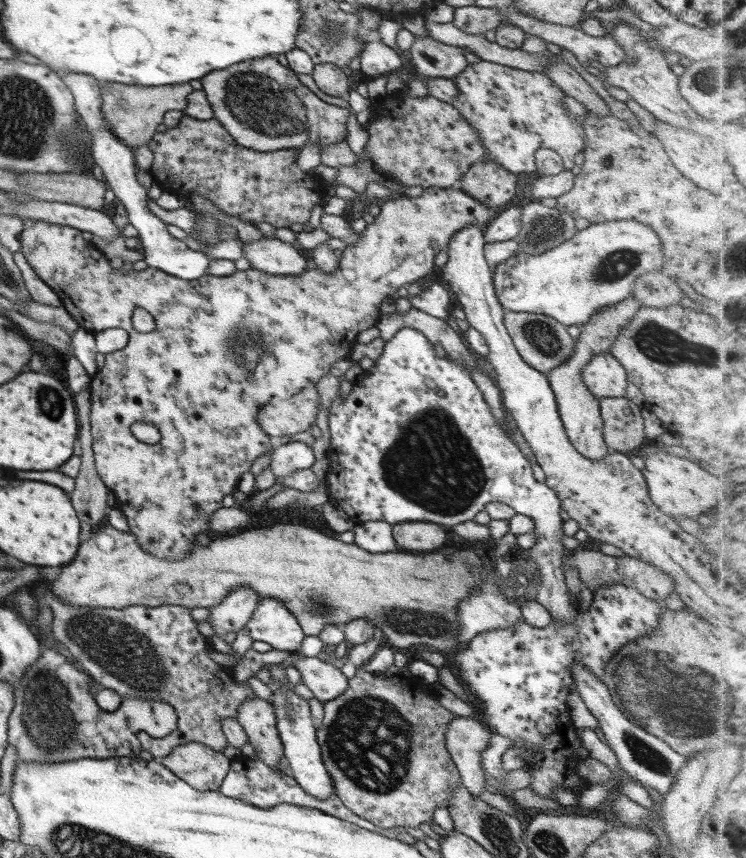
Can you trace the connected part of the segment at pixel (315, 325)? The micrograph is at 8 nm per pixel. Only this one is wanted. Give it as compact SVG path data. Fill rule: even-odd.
M461 188L424 189L422 196L409 198L402 196L389 201L381 207L374 222L367 224L366 229L360 234L360 241L356 245L347 246L343 250L339 265L333 272L324 272L321 268L310 268L302 274L292 276L276 276L261 270L248 269L235 271L228 276L204 275L203 277L189 281L176 275L168 274L159 268L147 267L140 272L135 270L126 271L122 267L114 269L110 267L107 256L91 242L82 238L82 232L70 226L50 224L43 220L24 220L23 230L20 234L21 253L26 257L27 263L32 270L60 297L62 307L74 318L81 328L88 331L102 331L106 329L122 328L129 334L127 345L120 350L106 354L104 366L100 368L92 381L88 384L91 396L91 433L93 436L93 452L95 453L95 469L102 482L115 496L115 508L118 508L127 518L129 532L131 532L142 547L156 558L162 560L178 560L189 556L195 547L196 534L212 532L209 523L211 514L222 508L222 498L226 494L233 494L237 490L238 481L244 472L251 470L251 466L262 454L268 453L274 448L273 438L267 435L258 424L257 414L263 404L268 404L274 397L287 398L302 388L316 388L318 380L330 373L335 362L346 358L349 354L357 354L359 349L356 337L359 332L372 328L377 324L381 315L381 305L388 296L397 296L403 292L405 286L416 282L418 278L424 278L434 270L435 258L439 252L448 249L448 242L458 231L466 226L478 226L484 228L490 220L490 210L482 202L470 198ZM136 307L144 308L154 317L156 328L152 332L138 332L133 328L132 315ZM135 422L153 424L159 431L161 439L157 444L145 444L140 442L131 431Z

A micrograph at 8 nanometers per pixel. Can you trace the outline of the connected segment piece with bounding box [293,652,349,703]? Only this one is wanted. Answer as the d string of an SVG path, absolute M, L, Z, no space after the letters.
M296 652L293 655L298 656L293 667L300 672L301 681L321 703L342 696L348 689L349 679L332 662L322 662L317 657L307 658Z

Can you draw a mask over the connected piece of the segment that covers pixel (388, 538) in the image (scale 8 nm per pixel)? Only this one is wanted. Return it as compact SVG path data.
M378 520L354 525L353 543L372 554L400 551L393 537L392 527L393 525Z

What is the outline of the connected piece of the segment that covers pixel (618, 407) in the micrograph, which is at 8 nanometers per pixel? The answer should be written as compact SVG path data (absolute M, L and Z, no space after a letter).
M626 397L601 398L599 399L599 405L601 417L603 418L603 437L610 450L613 452L625 452L643 447L646 435L644 434L644 423L640 413L642 407Z

